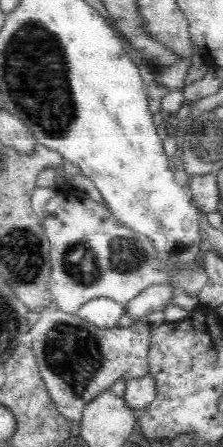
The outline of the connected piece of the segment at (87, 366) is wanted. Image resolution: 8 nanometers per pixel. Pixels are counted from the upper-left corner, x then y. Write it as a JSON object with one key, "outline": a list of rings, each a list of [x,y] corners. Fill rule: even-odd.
{"outline":[[[52,302],[43,307],[40,317],[29,329],[33,337],[31,350],[36,356],[40,376],[47,386],[52,402],[68,421],[81,422],[87,403],[97,399],[104,391],[110,390],[118,379],[128,382],[149,375],[151,330],[152,326],[147,322],[133,323],[128,327],[114,326],[112,329],[102,329],[77,314],[60,311]]]}

